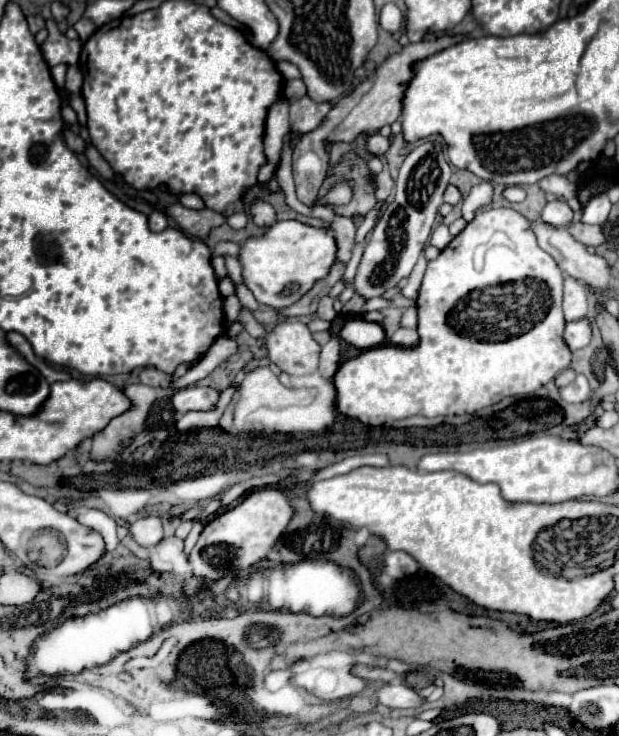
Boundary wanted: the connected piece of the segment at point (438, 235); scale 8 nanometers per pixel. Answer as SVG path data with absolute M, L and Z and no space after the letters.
M439 225L437 229L433 230L431 241L429 241L429 243L435 247L439 247L439 249L445 249L452 238L448 227L445 227L445 225Z

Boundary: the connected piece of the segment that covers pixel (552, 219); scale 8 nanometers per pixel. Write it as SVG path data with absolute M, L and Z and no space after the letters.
M551 201L541 211L541 219L555 227L565 227L573 219L573 211L565 201Z

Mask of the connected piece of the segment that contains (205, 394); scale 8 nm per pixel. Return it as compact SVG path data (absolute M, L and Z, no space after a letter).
M187 387L177 389L171 397L171 403L175 411L187 413L187 411L207 411L217 403L217 391L211 387Z

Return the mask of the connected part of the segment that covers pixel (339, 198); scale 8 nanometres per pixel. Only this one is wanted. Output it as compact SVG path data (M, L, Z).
M343 181L333 185L323 197L317 197L315 205L345 205L351 201L351 197L353 197L353 183Z

